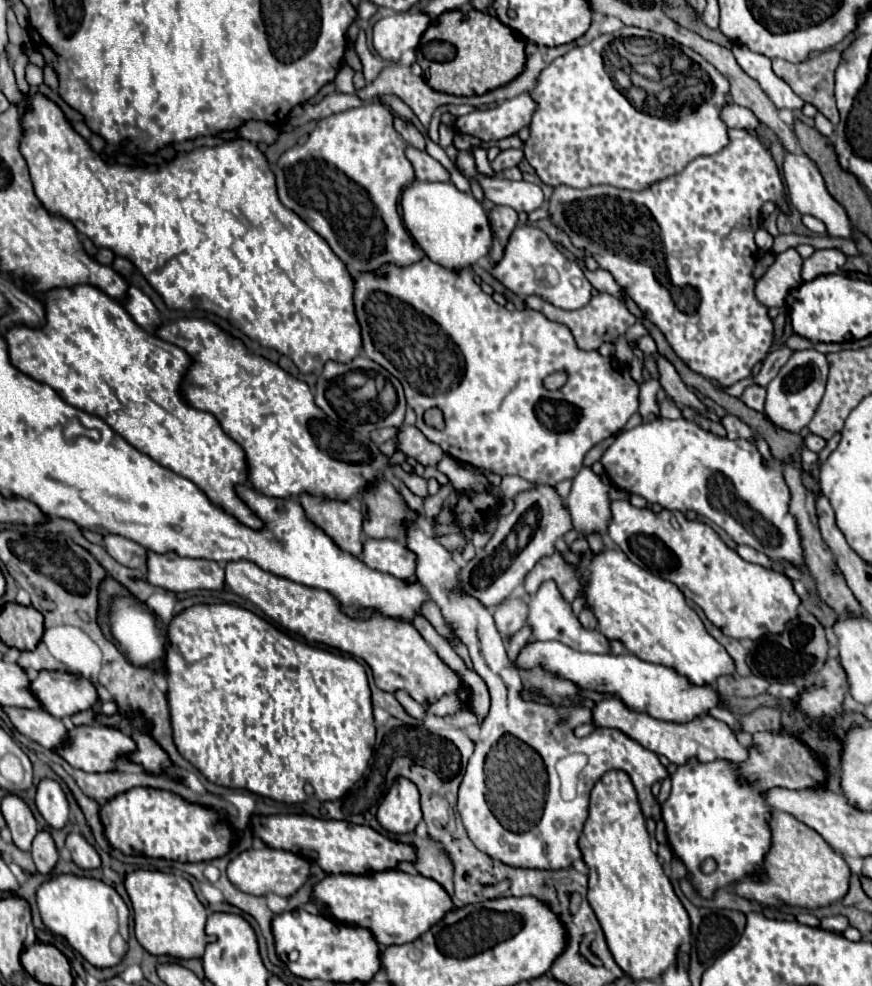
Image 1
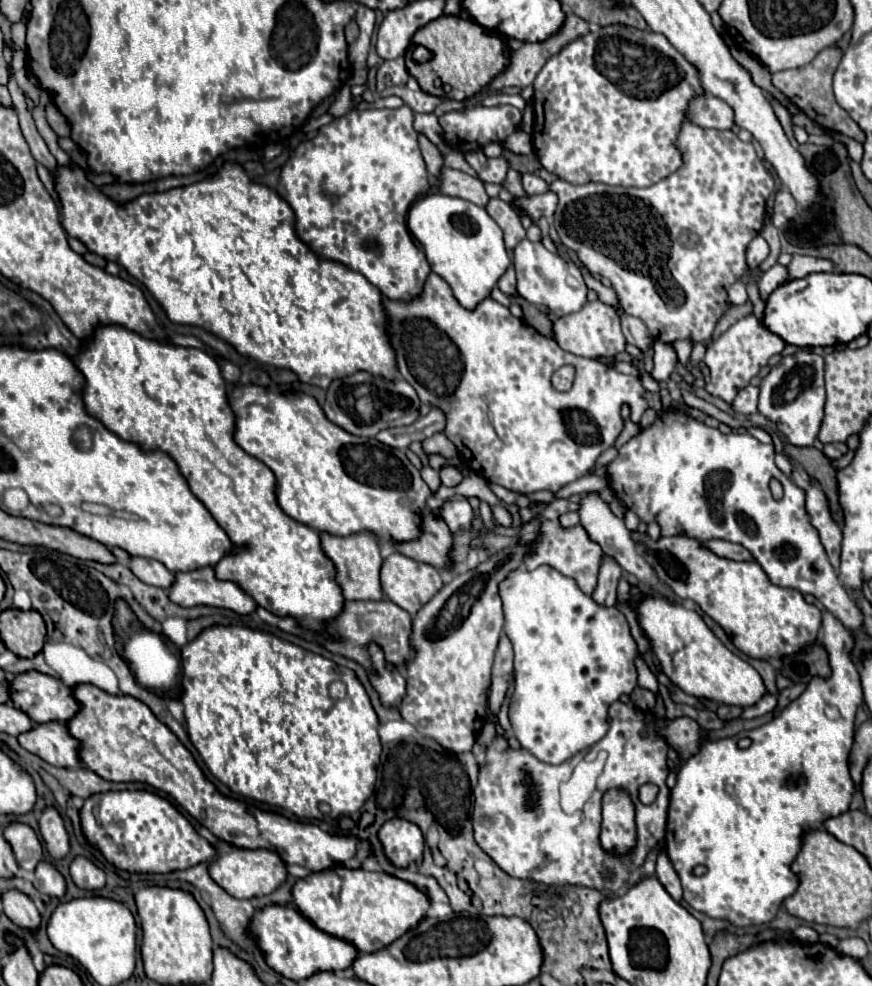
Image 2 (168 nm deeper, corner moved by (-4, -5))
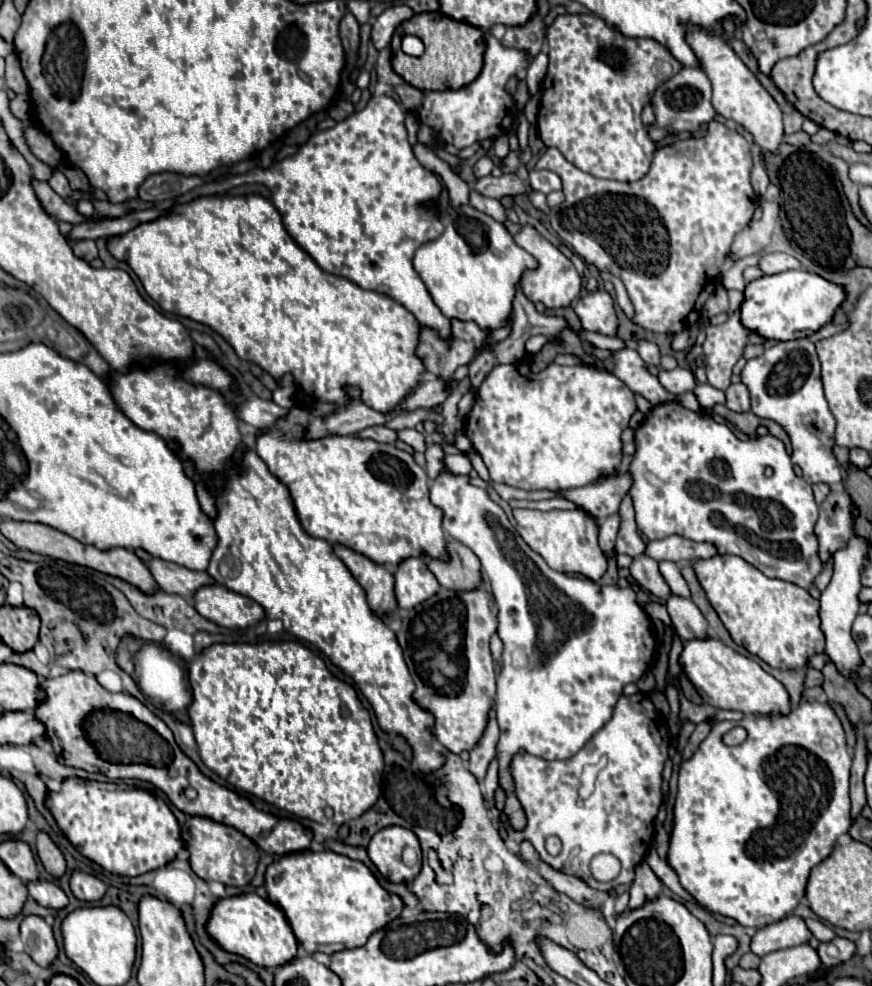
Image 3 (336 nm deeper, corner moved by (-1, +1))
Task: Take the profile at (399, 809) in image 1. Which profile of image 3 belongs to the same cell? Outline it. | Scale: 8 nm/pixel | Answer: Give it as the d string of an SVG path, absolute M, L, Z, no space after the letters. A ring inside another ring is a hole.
M390 825L390 827L378 831L370 839L368 857L378 867L378 871L390 881L410 881L420 871L420 861L422 861L418 837L410 829L400 827L400 825ZM406 845L410 845L418 851L418 863L412 867L408 867L402 861L402 849Z

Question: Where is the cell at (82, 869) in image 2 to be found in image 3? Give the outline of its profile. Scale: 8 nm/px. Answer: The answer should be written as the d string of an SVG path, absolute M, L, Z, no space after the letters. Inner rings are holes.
M78 869L72 871L70 889L72 889L74 897L78 897L80 901L98 901L106 893L106 885L100 879L96 879L88 873L82 873Z

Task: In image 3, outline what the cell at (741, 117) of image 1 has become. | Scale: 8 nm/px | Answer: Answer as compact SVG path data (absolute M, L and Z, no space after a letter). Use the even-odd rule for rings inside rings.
M684 67L678 75L674 75L670 81L660 85L654 95L652 109L656 113L658 125L648 127L648 131L654 141L664 139L666 131L670 129L672 131L696 131L702 123L708 123L718 115L716 109L712 107L712 85L708 77L696 67Z

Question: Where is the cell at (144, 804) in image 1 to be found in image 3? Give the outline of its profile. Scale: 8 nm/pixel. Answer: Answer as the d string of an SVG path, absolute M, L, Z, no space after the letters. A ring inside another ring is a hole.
M72 777L62 783L60 793L50 793L46 803L72 845L116 875L134 877L160 869L174 861L184 847L178 819L162 799L156 799L146 789L130 787L124 782L86 781Z

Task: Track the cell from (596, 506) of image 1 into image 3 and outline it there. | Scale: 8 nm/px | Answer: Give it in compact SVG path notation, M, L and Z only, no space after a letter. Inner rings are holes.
M670 595L666 599L666 609L682 641L708 635L708 623L704 615L690 599L680 597L680 595Z

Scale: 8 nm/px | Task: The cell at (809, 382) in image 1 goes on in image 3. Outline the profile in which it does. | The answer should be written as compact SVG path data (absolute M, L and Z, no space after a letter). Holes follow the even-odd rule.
M794 339L778 343L764 351L762 357L750 359L740 373L742 383L750 389L752 413L772 419L786 429L792 441L792 461L802 469L804 479L814 483L828 483L832 487L842 483L840 465L832 453L836 421L824 399L820 381L820 361L810 339Z

